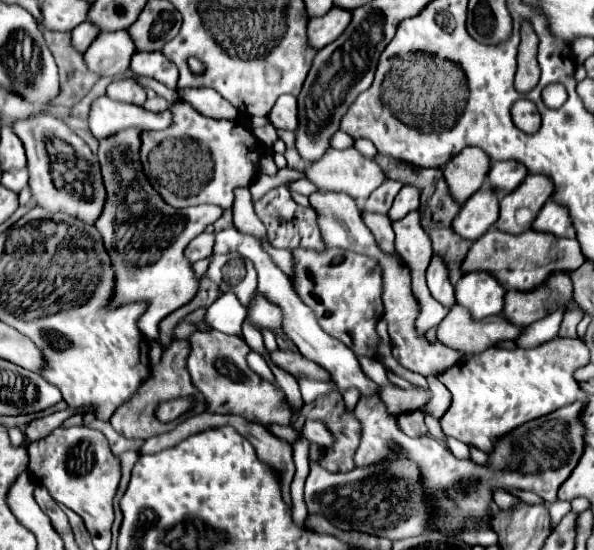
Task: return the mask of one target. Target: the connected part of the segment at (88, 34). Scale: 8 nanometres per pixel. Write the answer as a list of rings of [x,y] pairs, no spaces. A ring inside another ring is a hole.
[[[85,20],[83,24],[79,24],[71,34],[73,34],[73,46],[79,50],[79,52],[85,52],[89,48],[89,44],[97,38],[99,34],[99,26],[93,26],[89,20]]]

